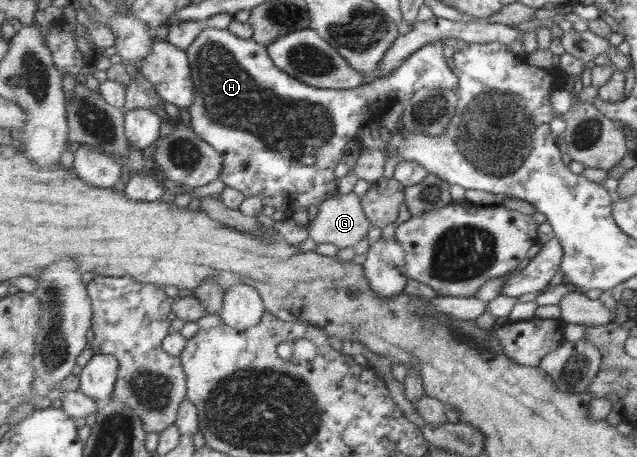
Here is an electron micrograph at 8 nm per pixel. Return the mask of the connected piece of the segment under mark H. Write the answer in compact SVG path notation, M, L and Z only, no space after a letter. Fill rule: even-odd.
M207 26L204 32L202 32L202 35L188 50L188 54L193 70L193 79L196 85L196 102L194 102L192 110L189 110L192 117L191 126L204 140L206 140L206 142L215 146L224 155L225 167L223 168L221 179L226 185L241 191L246 197L263 196L264 205L273 206L276 210L285 212L290 220L292 216L296 214L297 207L307 210L310 206L321 207L326 200L330 200L330 197L332 197L330 196L330 192L337 190L337 185L339 183L339 178L333 173L334 168L342 161L342 150L344 150L344 146L350 142L350 140L355 140L356 132L358 132L358 128L362 126L362 122L368 125L377 125L382 121L382 118L384 118L384 112L390 110L392 106L398 103L408 105L412 96L414 96L414 94L416 94L415 92L420 90L420 88L445 88L454 91L459 81L454 71L450 70L450 67L448 67L446 63L447 58L444 57L444 48L442 48L442 42L440 41L422 46L417 52L414 52L414 54L404 59L400 63L400 66L398 66L396 70L393 70L388 76L376 78L374 81L369 82L369 84L360 85L353 89L324 89L310 86L282 70L270 56L268 47L256 42L256 40L241 38L240 35L234 34L234 32L229 29L221 30Z

